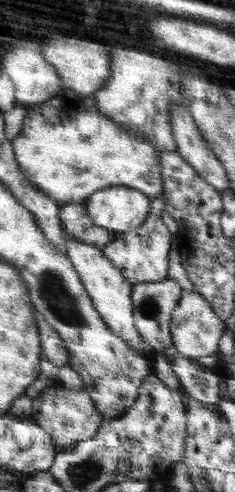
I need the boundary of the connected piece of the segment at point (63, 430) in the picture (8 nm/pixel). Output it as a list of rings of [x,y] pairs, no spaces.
[[[60,386],[43,390],[39,398],[33,400],[33,413],[29,419],[51,433],[56,448],[62,451],[93,437],[103,423],[102,414],[95,408],[95,403],[89,398],[86,390],[60,388]]]

